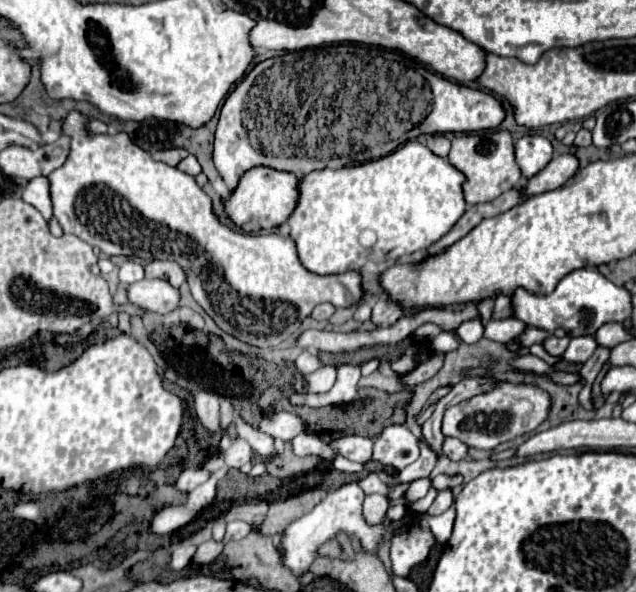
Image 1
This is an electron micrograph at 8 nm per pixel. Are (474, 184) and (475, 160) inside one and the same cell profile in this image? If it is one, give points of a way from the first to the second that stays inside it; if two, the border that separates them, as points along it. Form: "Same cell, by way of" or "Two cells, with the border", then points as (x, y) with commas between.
Same cell, by way of (479, 171)

